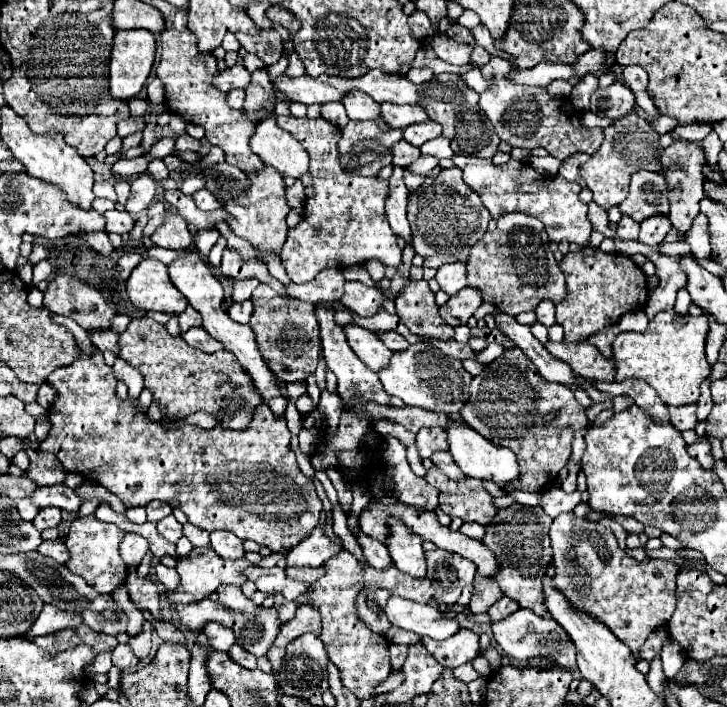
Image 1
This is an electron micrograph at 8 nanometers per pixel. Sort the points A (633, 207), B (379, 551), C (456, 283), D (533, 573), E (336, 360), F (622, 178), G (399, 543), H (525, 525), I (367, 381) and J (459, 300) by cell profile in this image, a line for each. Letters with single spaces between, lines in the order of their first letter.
A
B
C
D H
E I
F
G
J

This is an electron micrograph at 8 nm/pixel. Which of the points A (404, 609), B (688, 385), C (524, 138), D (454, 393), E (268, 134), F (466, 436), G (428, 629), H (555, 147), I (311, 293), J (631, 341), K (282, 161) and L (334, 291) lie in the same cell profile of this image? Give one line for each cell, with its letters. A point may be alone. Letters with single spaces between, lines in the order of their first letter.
A G
B J
C H
D
E K
F
I L

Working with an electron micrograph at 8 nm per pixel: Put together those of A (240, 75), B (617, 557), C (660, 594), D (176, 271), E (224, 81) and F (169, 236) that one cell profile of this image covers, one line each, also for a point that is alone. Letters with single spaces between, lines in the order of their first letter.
A E
B C
D
F

